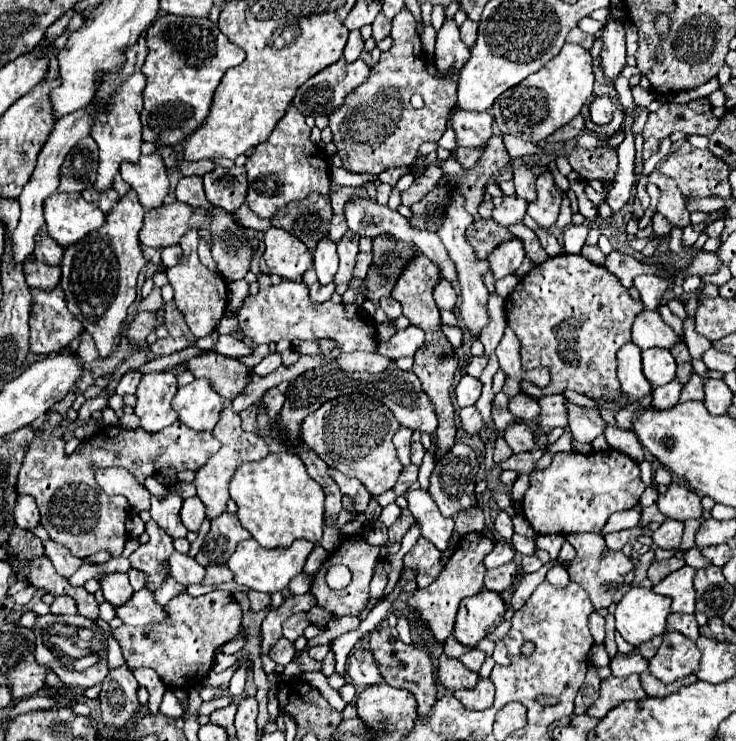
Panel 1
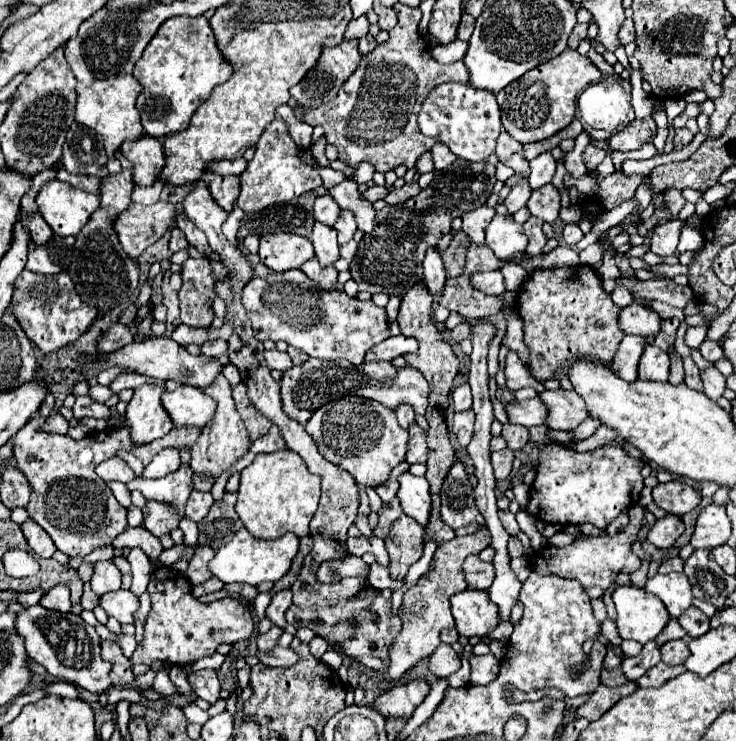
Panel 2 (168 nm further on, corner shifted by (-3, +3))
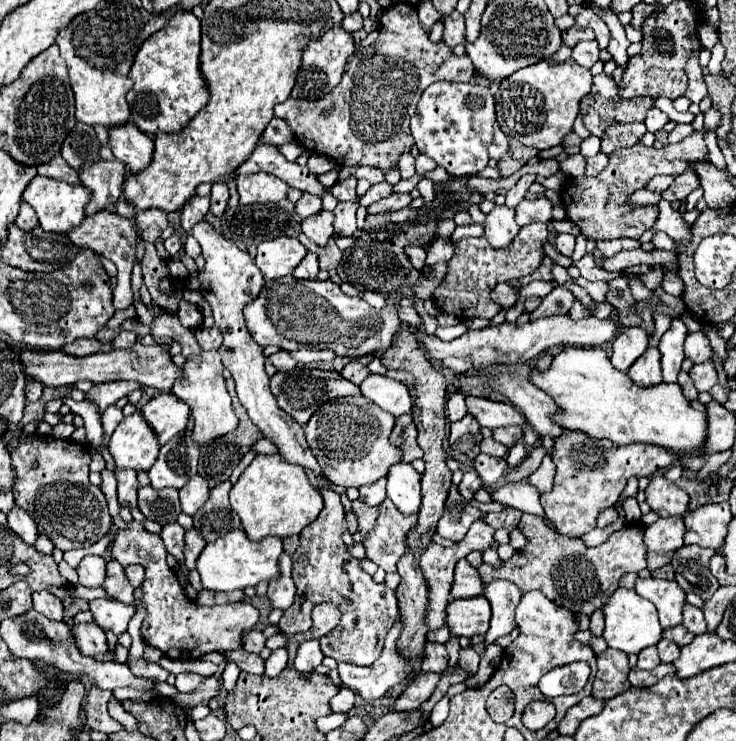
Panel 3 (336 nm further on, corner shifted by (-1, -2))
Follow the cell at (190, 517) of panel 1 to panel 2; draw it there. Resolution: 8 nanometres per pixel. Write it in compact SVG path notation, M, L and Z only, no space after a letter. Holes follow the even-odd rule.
M193 490L189 500L187 500L187 506L185 506L187 518L193 520L193 522L201 522L207 516L209 508L213 506L213 502L215 500L213 500L211 492L197 492L197 490Z

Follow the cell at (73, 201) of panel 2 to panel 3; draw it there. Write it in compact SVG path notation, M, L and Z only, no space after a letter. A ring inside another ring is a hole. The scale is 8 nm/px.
M35 175L31 179L31 183L27 185L27 189L23 191L23 201L27 201L35 209L39 225L45 231L65 233L65 231L77 227L77 223L81 223L81 219L85 217L85 205L89 203L89 195L91 193L81 183L71 185L71 183L65 183L65 181Z

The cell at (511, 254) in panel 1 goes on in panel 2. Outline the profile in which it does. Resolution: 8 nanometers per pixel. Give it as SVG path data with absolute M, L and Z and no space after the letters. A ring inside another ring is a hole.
M495 216L485 228L487 246L499 260L509 260L517 254L523 254L527 248L527 236L521 224L513 222L509 216Z

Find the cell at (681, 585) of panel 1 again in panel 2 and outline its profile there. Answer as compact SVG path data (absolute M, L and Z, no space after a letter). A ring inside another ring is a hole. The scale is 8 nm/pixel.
M683 572L655 574L651 580L647 580L645 590L659 596L673 618L683 614L693 600L691 584Z

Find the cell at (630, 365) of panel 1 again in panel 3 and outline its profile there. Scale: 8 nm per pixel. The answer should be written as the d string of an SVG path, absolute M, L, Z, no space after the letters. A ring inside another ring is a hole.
M625 327L613 341L611 363L619 371L629 371L629 367L643 355L647 349L649 333L643 327Z

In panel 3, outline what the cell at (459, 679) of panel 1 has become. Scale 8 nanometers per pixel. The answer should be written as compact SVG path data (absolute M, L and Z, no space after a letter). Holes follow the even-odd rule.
M425 643L423 657L421 657L421 671L423 673L443 673L447 669L447 651L439 643Z

